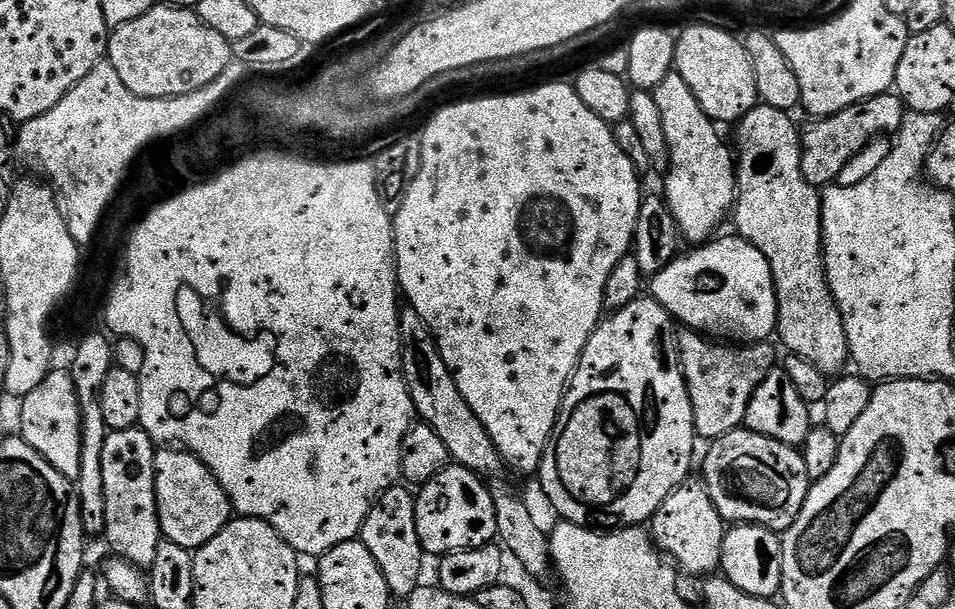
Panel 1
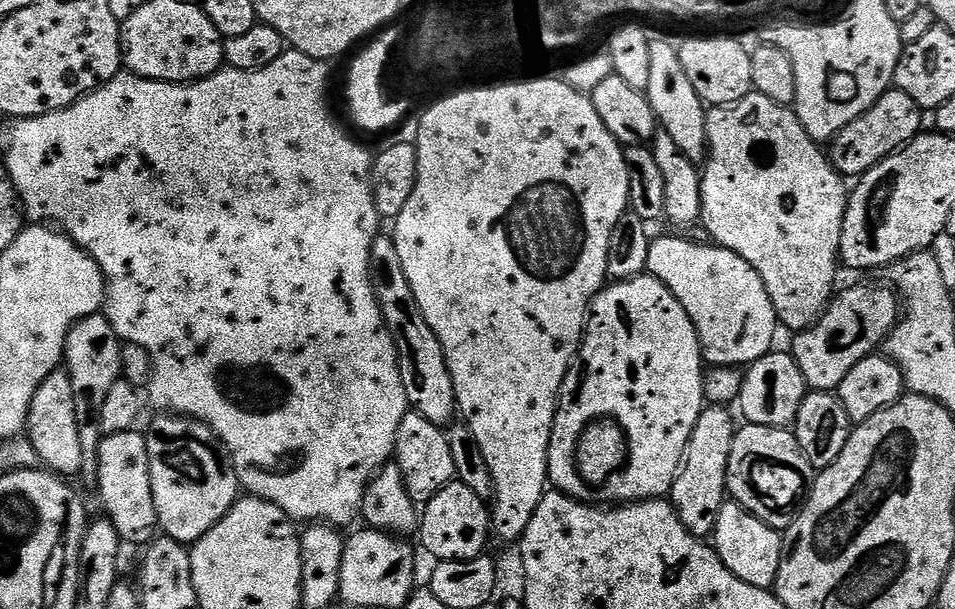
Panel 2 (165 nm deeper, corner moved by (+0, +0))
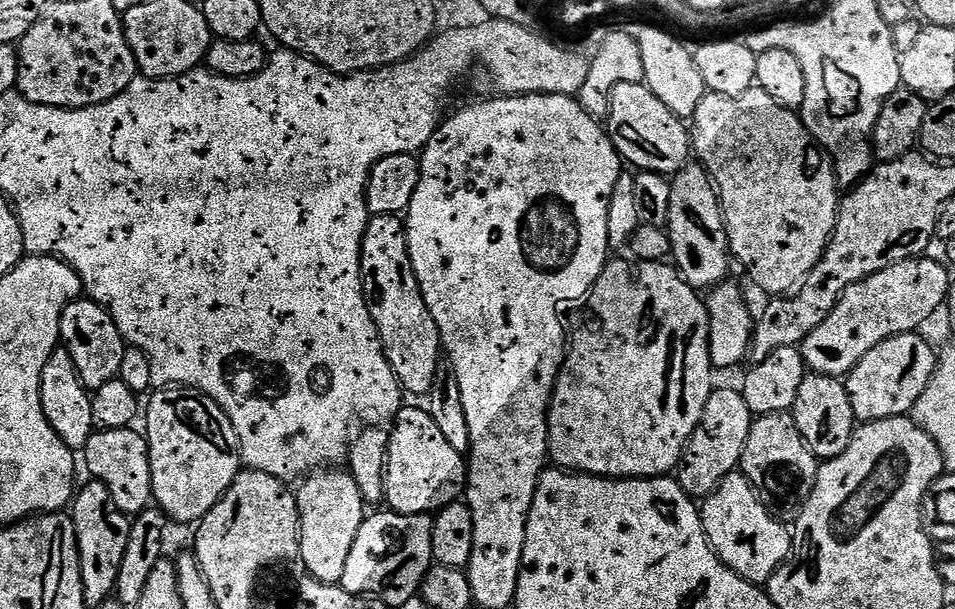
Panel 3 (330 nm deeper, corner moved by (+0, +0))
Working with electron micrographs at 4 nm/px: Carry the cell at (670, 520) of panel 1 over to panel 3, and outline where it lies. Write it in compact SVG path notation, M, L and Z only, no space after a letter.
M713 387L706 410L702 410L702 418L684 447L684 456L678 465L678 479L688 496L708 496L720 485L722 478L741 467L753 419L754 413L746 406L746 398L739 387Z

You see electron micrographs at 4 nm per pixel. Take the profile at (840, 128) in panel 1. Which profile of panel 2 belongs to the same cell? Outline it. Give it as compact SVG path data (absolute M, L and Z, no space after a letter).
M891 87L887 92L870 106L850 126L846 126L832 137L830 141L830 159L836 167L836 171L845 178L859 178L865 176L878 162L882 162L888 156L899 152L904 145L910 143L915 136L921 135L920 123L924 120L925 113L910 98L910 94L902 94L902 90Z

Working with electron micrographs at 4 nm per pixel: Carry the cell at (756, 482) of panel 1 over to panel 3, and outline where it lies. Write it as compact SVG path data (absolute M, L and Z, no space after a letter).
M791 411L756 416L742 461L744 477L756 487L760 501L777 520L794 522L816 485L821 461L808 449Z

